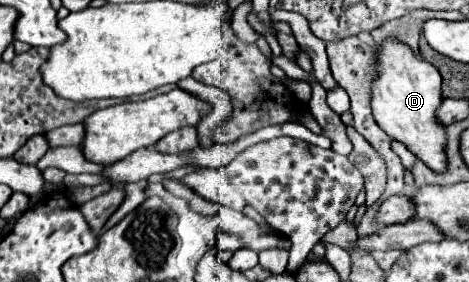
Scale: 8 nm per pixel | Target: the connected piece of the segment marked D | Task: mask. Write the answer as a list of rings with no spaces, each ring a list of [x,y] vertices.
[[[396,40],[384,42],[378,56],[378,68],[380,76],[374,80],[372,94],[374,120],[392,140],[404,144],[432,172],[446,172],[446,126],[436,116],[436,110],[444,100],[440,92],[440,72]]]

